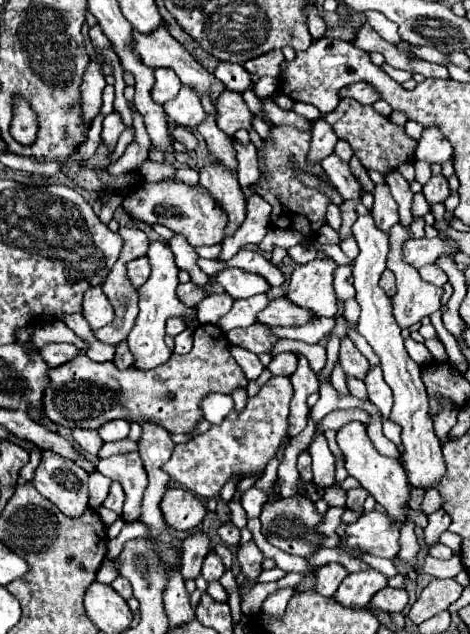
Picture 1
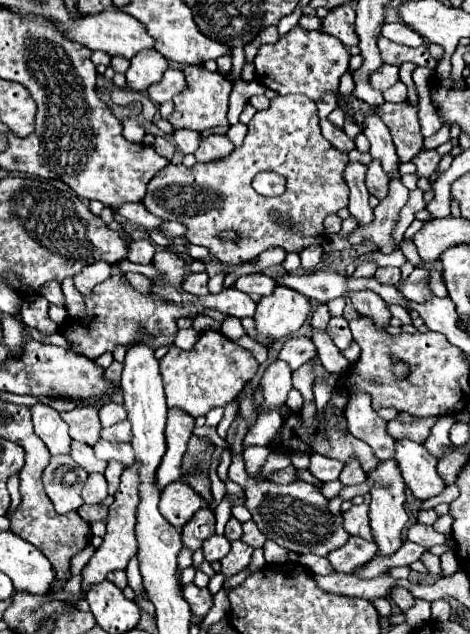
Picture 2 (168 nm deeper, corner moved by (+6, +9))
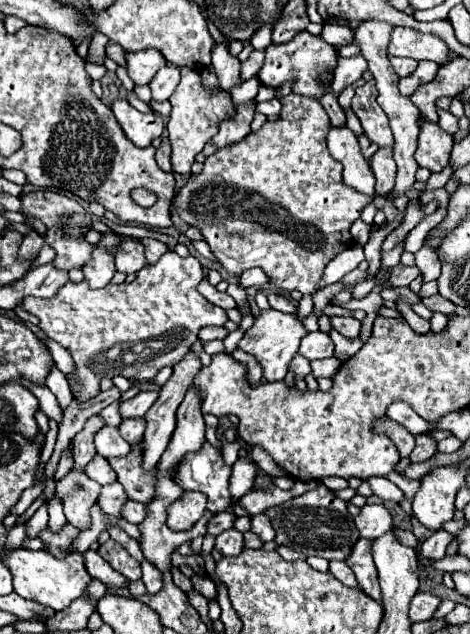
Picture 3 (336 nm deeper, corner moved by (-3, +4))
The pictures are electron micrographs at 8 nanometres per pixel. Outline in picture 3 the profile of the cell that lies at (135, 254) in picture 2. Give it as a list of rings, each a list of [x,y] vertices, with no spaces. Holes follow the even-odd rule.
[[[141,239],[141,243],[145,245],[145,255],[147,255],[147,261],[153,265],[159,261],[159,257],[163,253],[169,251],[169,247],[165,243],[161,243],[159,239]]]

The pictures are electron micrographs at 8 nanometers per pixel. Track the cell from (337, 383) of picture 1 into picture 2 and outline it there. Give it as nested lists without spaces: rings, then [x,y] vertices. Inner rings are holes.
[[[326,304],[318,306],[318,308],[314,310],[314,314],[312,314],[312,320],[310,320],[312,330],[324,330],[324,328],[326,328],[326,324],[328,324],[328,320],[330,320],[328,306],[326,306]]]

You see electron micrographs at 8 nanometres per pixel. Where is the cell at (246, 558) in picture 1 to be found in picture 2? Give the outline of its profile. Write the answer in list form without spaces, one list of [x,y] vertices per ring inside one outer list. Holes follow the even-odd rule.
[[[250,520],[250,522],[244,522],[242,524],[242,528],[244,528],[244,534],[242,534],[242,542],[244,544],[248,544],[248,546],[252,546],[252,548],[262,548],[264,546],[264,542],[266,542],[266,538],[264,538],[264,534],[256,528],[256,524]]]

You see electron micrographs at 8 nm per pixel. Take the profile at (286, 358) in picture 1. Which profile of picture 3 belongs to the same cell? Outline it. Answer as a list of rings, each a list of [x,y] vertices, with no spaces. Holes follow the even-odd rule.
[[[315,331],[315,333],[307,333],[301,341],[299,353],[303,357],[307,357],[309,361],[313,359],[325,359],[325,357],[333,357],[333,341],[327,333],[323,331]]]

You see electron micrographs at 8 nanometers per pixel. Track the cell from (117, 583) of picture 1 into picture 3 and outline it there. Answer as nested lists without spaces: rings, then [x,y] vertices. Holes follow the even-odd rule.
[[[85,551],[83,559],[85,559],[85,567],[87,567],[87,573],[91,575],[91,579],[97,579],[97,581],[101,581],[105,585],[113,585],[113,587],[127,585],[127,579],[123,575],[119,575],[111,565],[107,565],[107,561],[103,561],[101,555],[97,555],[95,551]]]

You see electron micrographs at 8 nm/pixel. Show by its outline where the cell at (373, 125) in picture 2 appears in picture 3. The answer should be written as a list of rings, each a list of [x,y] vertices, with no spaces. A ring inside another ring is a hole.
[[[369,81],[363,87],[355,89],[355,97],[351,101],[351,107],[357,113],[357,117],[361,119],[365,135],[375,145],[379,145],[379,147],[393,145],[393,135],[391,135],[391,127],[387,123],[387,115],[377,103],[375,81]]]

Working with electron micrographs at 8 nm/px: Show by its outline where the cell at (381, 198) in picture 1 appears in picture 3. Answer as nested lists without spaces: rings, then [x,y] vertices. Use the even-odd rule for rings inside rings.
[[[379,147],[369,159],[369,167],[377,179],[375,191],[381,195],[389,193],[395,185],[395,173],[397,173],[397,165],[393,159],[393,147]]]

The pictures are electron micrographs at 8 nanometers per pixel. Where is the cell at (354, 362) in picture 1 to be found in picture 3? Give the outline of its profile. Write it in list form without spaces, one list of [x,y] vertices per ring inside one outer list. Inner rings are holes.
[[[331,317],[331,325],[345,337],[357,337],[361,331],[361,321],[355,317]]]

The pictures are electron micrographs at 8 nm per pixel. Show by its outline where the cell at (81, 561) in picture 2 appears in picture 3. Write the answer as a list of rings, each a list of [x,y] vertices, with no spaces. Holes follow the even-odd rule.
[[[17,549],[13,553],[3,553],[1,559],[7,563],[7,567],[13,573],[15,593],[21,595],[23,599],[33,599],[37,603],[43,603],[43,605],[55,609],[55,611],[63,611],[75,599],[87,595],[87,587],[91,583],[91,577],[87,575],[81,553],[69,553],[63,559],[57,559],[45,551]]]

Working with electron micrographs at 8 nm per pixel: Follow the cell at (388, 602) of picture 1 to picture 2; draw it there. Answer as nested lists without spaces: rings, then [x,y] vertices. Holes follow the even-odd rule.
[[[394,586],[388,596],[390,596],[390,600],[392,600],[398,608],[402,608],[402,610],[406,610],[406,608],[410,608],[410,606],[414,604],[414,596],[412,596],[406,588],[402,588],[402,586]]]

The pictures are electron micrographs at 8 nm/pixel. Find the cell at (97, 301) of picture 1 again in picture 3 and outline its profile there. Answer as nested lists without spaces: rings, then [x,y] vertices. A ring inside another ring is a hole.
[[[107,231],[101,235],[99,243],[95,245],[95,253],[91,253],[89,263],[83,265],[85,279],[93,289],[105,287],[111,281],[115,273],[115,251],[121,243],[123,239],[115,231]]]

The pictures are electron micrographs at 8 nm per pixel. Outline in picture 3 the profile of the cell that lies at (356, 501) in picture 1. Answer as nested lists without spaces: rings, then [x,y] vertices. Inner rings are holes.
[[[373,477],[373,479],[369,479],[369,485],[371,485],[373,493],[375,493],[377,497],[381,497],[383,501],[389,499],[389,501],[401,503],[401,501],[405,499],[403,491],[401,491],[397,485],[393,485],[391,481],[387,481],[385,477]]]

